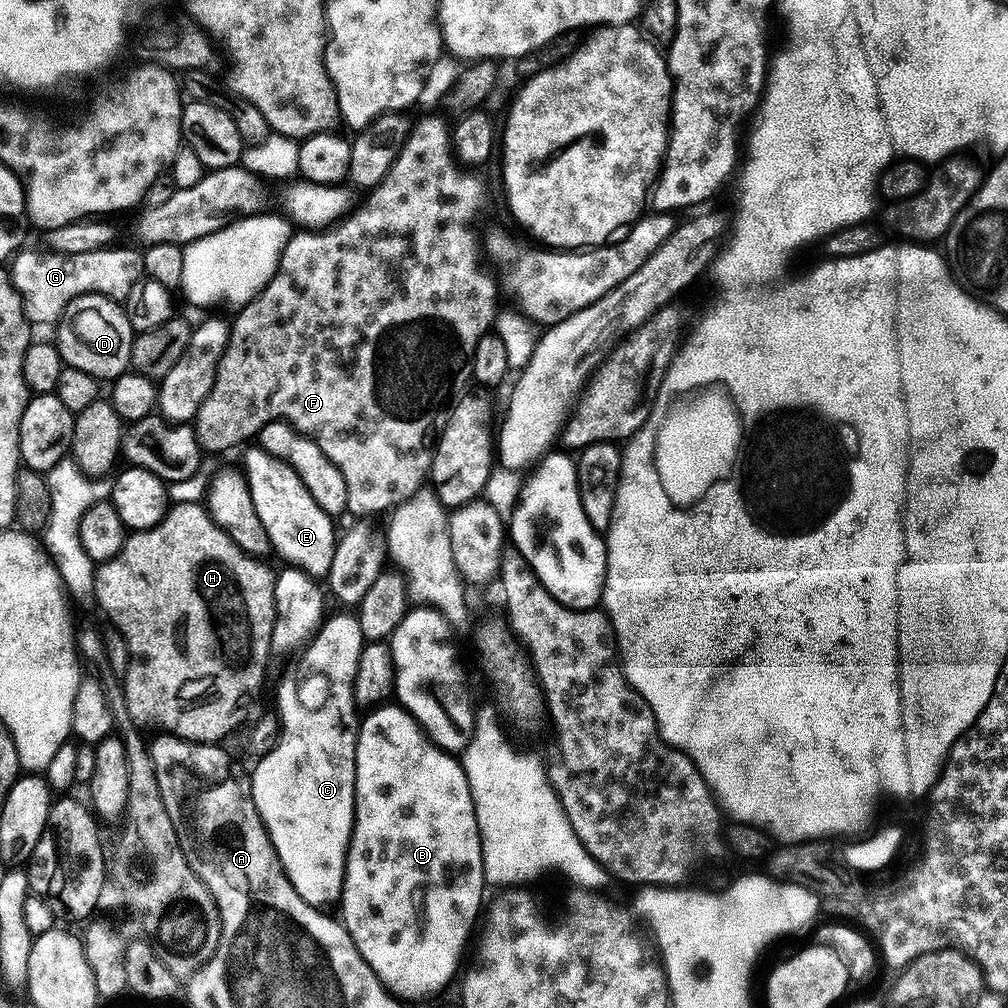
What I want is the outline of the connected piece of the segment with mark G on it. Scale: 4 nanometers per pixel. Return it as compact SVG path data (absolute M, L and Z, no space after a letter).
M109 246L76 254L24 251L17 251L11 257L10 265L13 283L24 295L26 311L35 323L54 323L64 311L69 311L73 300L90 292L108 296L111 300L127 301L137 291L146 272L143 251L135 252L132 248Z

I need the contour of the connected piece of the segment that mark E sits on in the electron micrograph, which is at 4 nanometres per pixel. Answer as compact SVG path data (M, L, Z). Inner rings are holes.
M253 446L244 456L248 488L254 498L255 509L266 526L268 543L291 567L298 568L313 578L327 577L332 570L338 531L333 517L326 515L322 506L314 502L310 490L294 474L286 462L274 458L259 446Z

